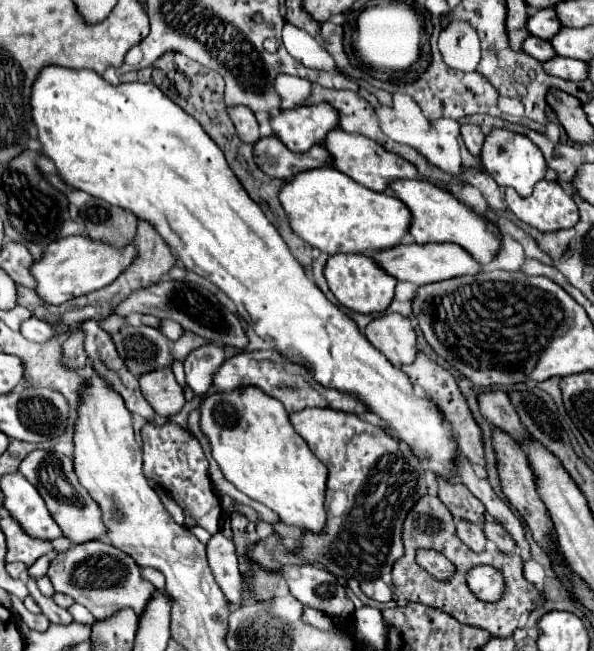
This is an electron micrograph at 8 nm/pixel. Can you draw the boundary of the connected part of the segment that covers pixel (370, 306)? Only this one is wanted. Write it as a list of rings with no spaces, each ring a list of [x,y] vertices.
[[[332,255],[326,261],[324,277],[328,281],[330,291],[334,297],[348,309],[360,311],[360,313],[378,313],[384,311],[392,299],[394,299],[394,287],[396,279],[382,271],[378,263],[368,255]]]

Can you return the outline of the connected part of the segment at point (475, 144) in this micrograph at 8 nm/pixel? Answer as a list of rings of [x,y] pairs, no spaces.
[[[466,123],[466,125],[462,125],[462,127],[460,127],[460,133],[462,133],[464,145],[468,147],[468,151],[470,151],[472,155],[476,155],[476,157],[478,157],[480,147],[482,147],[482,143],[484,143],[484,133],[482,133],[482,129],[480,129],[478,125]]]

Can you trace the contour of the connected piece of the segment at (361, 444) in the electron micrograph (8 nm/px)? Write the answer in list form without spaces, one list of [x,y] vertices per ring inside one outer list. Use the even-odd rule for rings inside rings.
[[[302,409],[290,415],[290,423],[296,433],[310,445],[312,453],[328,467],[328,483],[326,483],[326,513],[328,521],[320,533],[302,531],[300,541],[294,549],[288,549],[282,543],[278,533],[272,533],[266,539],[258,539],[248,547],[246,557],[266,571],[280,571],[284,565],[322,565],[336,577],[372,581],[392,571],[396,559],[404,555],[402,549],[402,523],[406,511],[426,495],[424,469],[416,465],[416,459],[410,459],[404,451],[400,451],[400,441],[390,437],[382,427],[374,427],[370,423],[360,421],[354,413],[344,413],[336,409]]]

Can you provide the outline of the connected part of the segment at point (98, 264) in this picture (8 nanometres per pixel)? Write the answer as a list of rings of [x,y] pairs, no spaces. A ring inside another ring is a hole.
[[[74,235],[52,241],[46,247],[44,255],[30,265],[30,275],[36,279],[36,295],[42,301],[50,305],[62,305],[68,299],[98,291],[100,287],[112,283],[120,275],[120,271],[124,271],[128,263],[132,263],[134,257],[136,257],[134,245],[128,245],[124,251],[116,251],[106,243]]]

